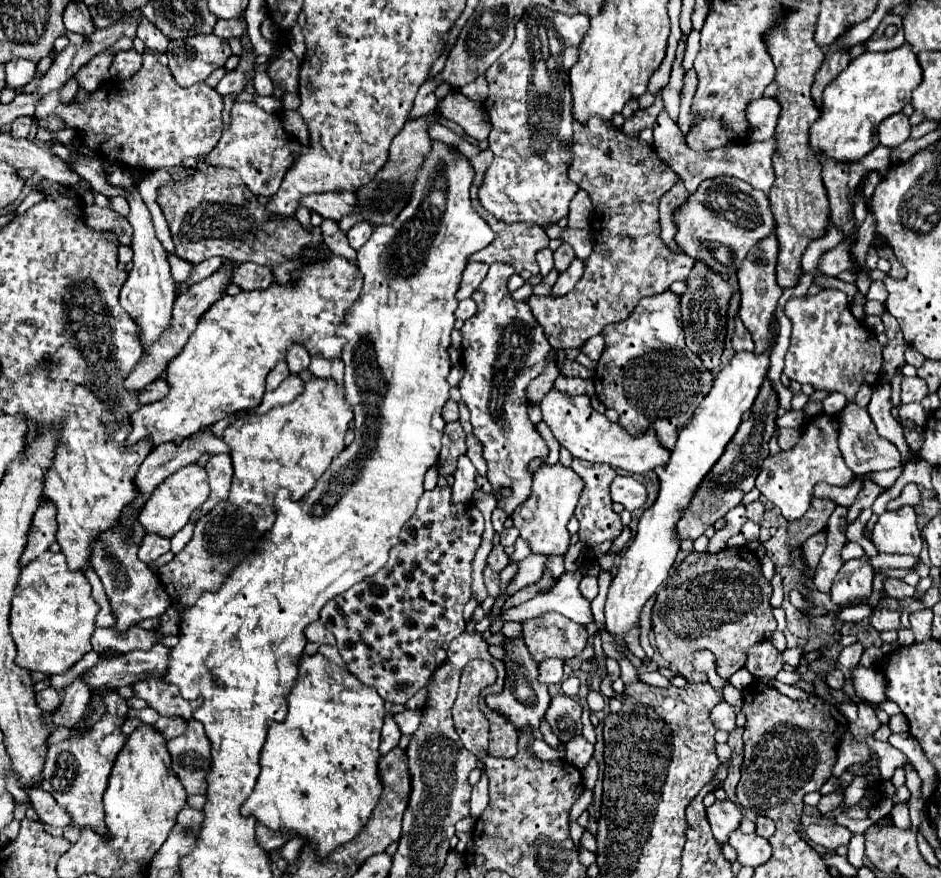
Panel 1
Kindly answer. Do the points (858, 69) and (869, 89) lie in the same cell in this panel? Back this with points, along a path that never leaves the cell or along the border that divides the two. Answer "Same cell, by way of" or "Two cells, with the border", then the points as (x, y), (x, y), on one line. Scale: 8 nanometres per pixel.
Same cell, by way of (862, 79)

